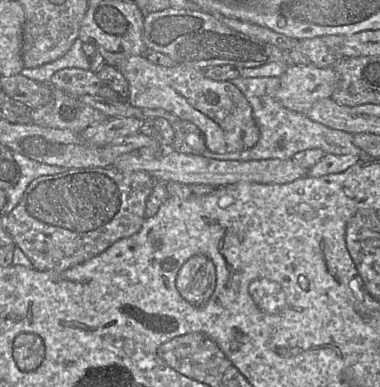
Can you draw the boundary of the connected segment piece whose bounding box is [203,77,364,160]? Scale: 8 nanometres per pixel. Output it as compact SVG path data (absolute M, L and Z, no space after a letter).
M255 77L255 78L235 78L231 82L244 94L252 107L253 117L260 129L260 139L251 148L246 148L241 152L234 153L208 153L203 155L210 158L220 158L225 160L262 160L262 159L291 159L298 152L307 149L321 149L325 154L334 155L356 155L364 156L364 153L353 142L353 134L329 128L323 124L311 120L305 113L289 110L281 104L277 98L277 92L280 87L280 77Z

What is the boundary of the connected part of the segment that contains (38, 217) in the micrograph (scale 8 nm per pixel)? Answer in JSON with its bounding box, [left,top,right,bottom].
[3,167,157,271]

